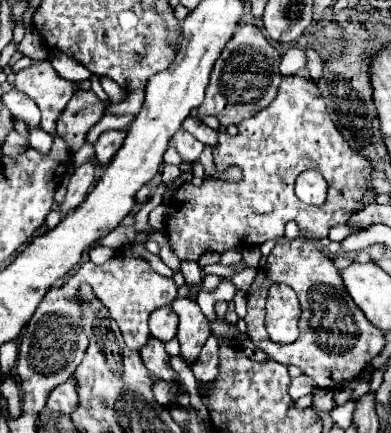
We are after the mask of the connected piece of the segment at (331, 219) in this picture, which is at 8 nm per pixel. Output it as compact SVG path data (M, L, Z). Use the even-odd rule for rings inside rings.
M284 76L282 84L278 88L276 98L270 106L260 110L256 116L240 122L238 134L228 136L226 132L218 132L220 144L214 148L214 164L220 172L226 172L230 166L238 166L242 170L240 182L230 180L214 180L206 178L202 186L194 186L192 182L184 182L170 200L168 220L166 220L166 232L168 232L168 244L170 250L184 262L196 262L204 252L226 252L230 248L242 248L242 246L260 246L266 240L276 240L284 236L284 224L288 220L294 220L300 226L300 232L310 240L320 240L328 236L328 230L336 224L346 224L348 218L354 214L354 206L364 204L364 192L368 188L368 182L372 180L372 166L366 158L356 154L344 138L340 138L340 132L330 122L324 100L320 90L310 78L302 76ZM316 170L320 172L328 182L328 196L322 206L308 206L300 202L294 194L294 182L296 178L306 172Z

